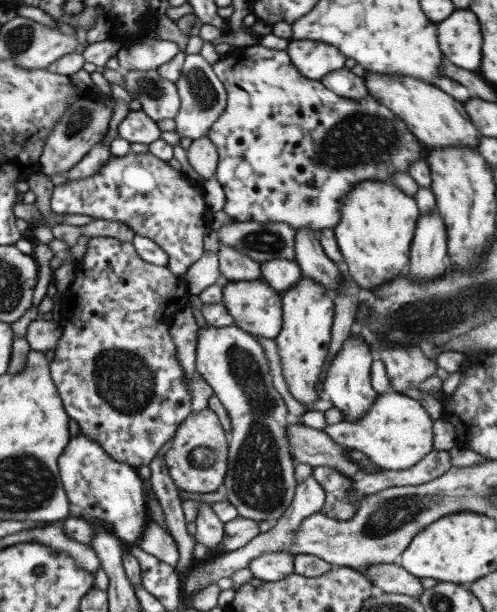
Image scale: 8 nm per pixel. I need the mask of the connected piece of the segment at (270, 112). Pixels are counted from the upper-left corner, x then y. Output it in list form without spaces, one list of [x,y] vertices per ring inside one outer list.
[[[261,44],[250,45],[249,47],[234,48],[227,56],[220,58],[218,62],[213,64],[213,71],[224,84],[227,92],[227,105],[224,112],[214,121],[212,128],[208,131],[208,138],[212,140],[212,144],[218,150],[219,160],[216,169],[215,178],[222,184],[222,188],[226,195],[226,203],[222,210],[226,214],[230,214],[237,222],[284,222],[290,224],[294,230],[300,230],[304,226],[312,228],[314,232],[320,232],[330,228],[333,230],[340,222],[340,210],[344,204],[344,198],[352,186],[360,184],[364,180],[380,180],[393,182],[393,176],[396,172],[406,172],[408,166],[416,162],[416,160],[425,160],[426,148],[420,146],[420,142],[416,140],[416,135],[406,128],[406,124],[396,116],[384,103],[376,99],[374,95],[366,95],[360,100],[354,100],[341,97],[328,90],[327,86],[320,81],[306,78],[292,64],[288,53],[285,50],[274,50],[266,48]]]

